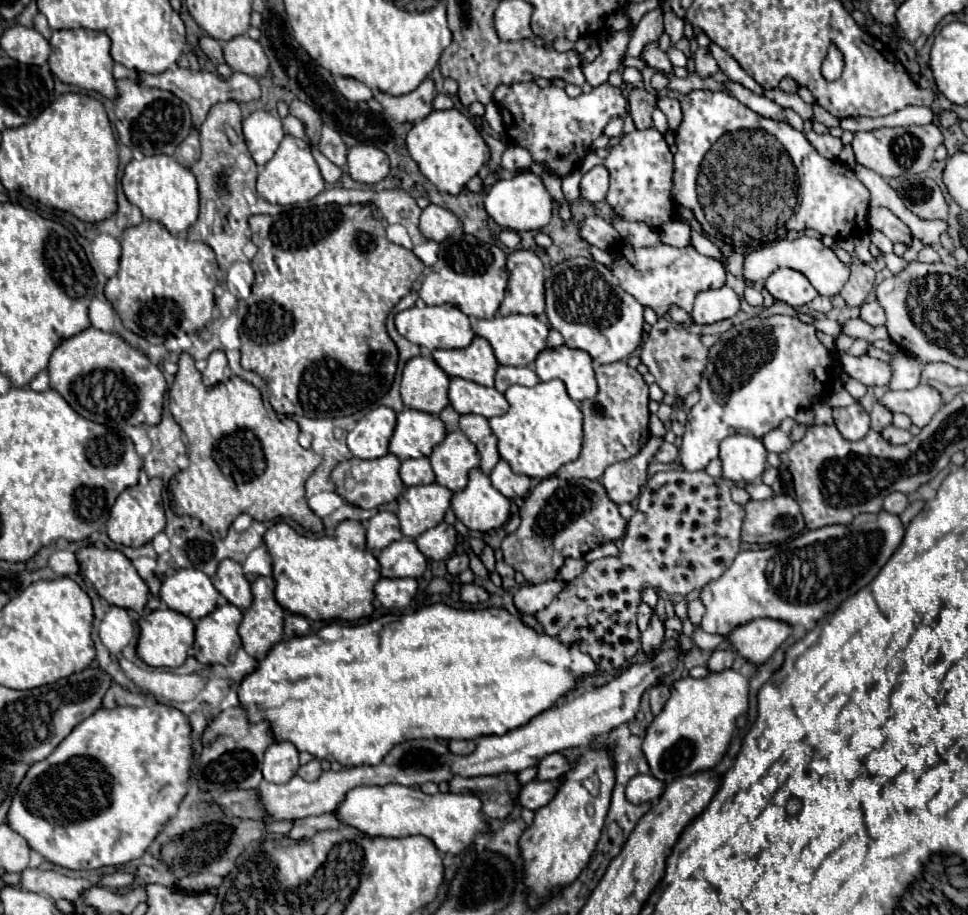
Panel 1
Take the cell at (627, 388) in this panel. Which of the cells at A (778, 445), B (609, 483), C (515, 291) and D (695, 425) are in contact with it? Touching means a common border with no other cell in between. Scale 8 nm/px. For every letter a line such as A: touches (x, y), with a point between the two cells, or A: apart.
A: apart
B: touches (626, 458)
C: apart
D: apart

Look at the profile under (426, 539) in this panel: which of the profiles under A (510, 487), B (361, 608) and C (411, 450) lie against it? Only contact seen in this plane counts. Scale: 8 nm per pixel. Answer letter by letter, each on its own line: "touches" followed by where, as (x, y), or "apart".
A: apart
B: apart
C: apart

